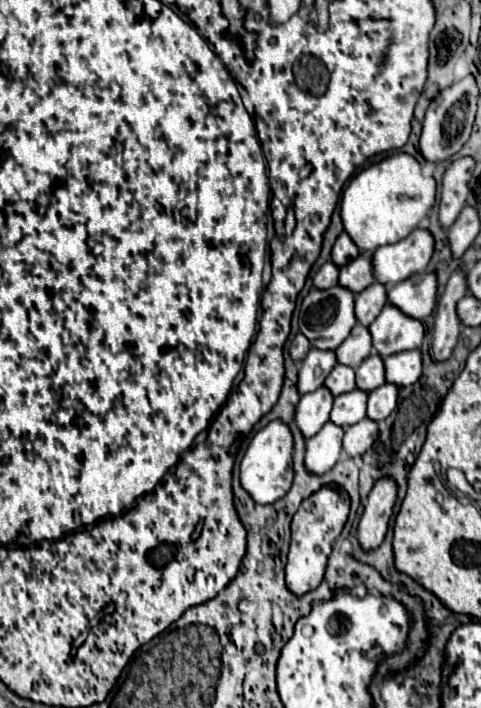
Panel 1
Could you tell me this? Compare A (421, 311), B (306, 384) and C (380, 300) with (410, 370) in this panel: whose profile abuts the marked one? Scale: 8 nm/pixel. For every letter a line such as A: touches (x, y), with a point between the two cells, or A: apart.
A: apart
B: apart
C: apart

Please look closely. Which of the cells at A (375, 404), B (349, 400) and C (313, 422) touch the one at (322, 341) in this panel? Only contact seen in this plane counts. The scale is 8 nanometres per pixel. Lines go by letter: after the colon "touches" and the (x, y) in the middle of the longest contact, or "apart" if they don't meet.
A: apart
B: apart
C: apart

